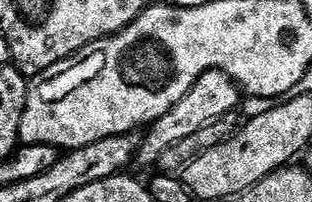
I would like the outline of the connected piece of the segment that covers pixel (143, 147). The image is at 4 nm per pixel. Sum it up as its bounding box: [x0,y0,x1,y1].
[137,70,240,167]

